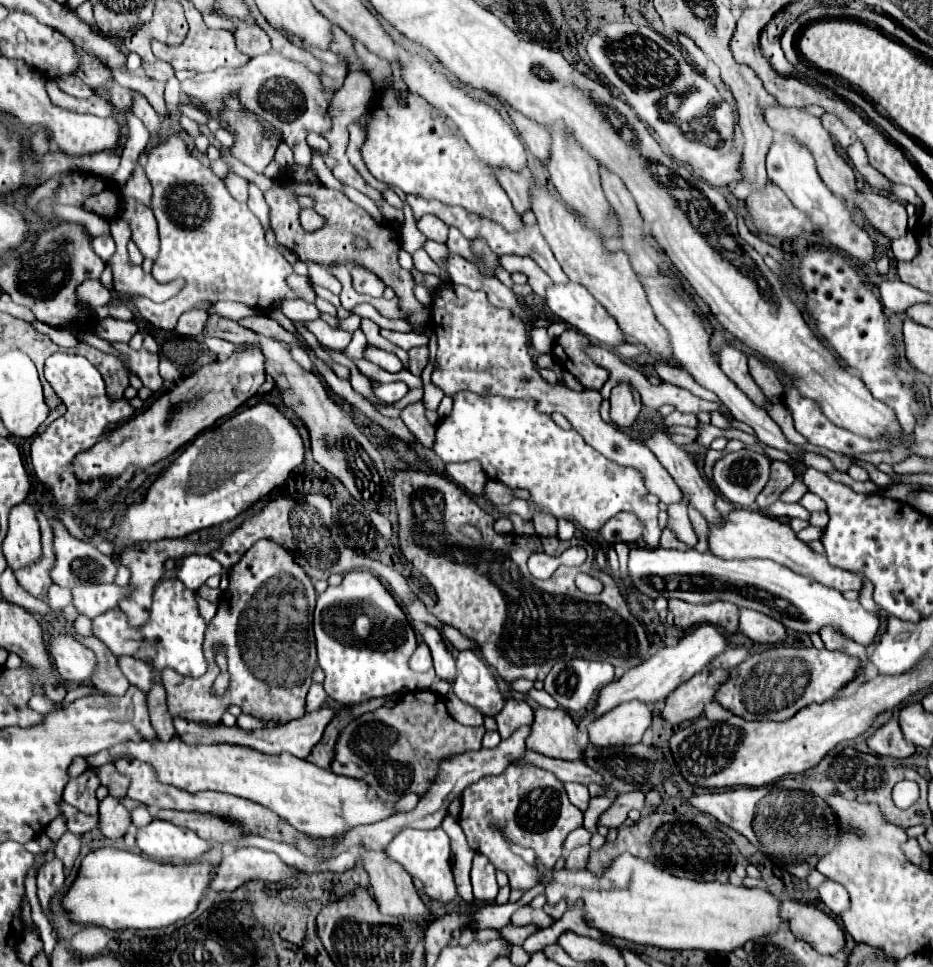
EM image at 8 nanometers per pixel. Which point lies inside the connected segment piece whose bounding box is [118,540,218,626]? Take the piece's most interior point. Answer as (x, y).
(146, 567)

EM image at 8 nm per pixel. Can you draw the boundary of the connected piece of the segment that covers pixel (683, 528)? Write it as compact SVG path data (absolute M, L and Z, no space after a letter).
M684 496L680 502L668 506L668 526L686 544L696 544L696 534L692 532L692 526L690 526L690 520L688 520L688 496Z

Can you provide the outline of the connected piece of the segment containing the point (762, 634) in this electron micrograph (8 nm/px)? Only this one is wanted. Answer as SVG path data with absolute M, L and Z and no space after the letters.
M740 608L740 632L762 644L776 644L786 638L786 628L778 620L748 608Z

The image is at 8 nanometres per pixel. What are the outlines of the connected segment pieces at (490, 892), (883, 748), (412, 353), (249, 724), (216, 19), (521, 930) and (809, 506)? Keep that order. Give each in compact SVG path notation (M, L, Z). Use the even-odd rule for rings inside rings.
M480 852L474 854L474 862L472 862L472 888L478 902L492 902L498 894L496 868Z
M898 720L886 722L882 728L878 728L872 738L866 740L870 750L878 756L890 756L890 758L910 758L916 754L916 748L902 736L902 730L898 726Z
M412 348L412 350L408 350L408 370L412 374L420 376L426 364L428 364L428 348Z
M240 714L238 716L238 722L236 722L240 728L244 730L256 730L256 728L276 728L278 722L276 720L262 720L262 718L256 718L252 714Z
M204 14L203 19L206 25L211 28L224 29L231 32L232 34L236 30L236 27L232 22L220 18L219 16L213 14Z
M509 923L507 926L499 929L499 932L504 940L514 945L522 945L526 938L535 933L538 927L535 925L515 926Z
M806 492L806 494L802 496L800 504L802 504L808 512L814 512L814 510L826 510L826 504L824 504L816 494L812 494L812 492Z

